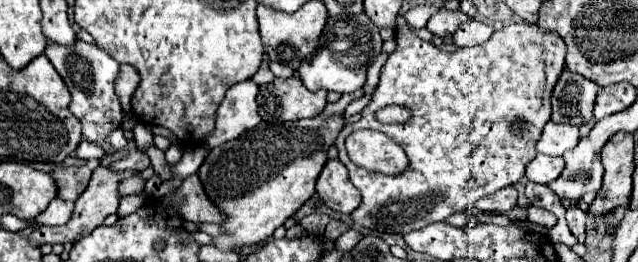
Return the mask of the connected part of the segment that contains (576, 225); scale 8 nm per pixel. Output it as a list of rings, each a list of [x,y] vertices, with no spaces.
[[[568,207],[566,209],[566,223],[572,231],[572,235],[584,243],[586,241],[586,213],[580,207]]]

